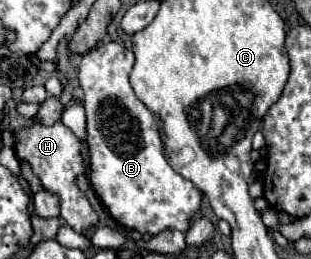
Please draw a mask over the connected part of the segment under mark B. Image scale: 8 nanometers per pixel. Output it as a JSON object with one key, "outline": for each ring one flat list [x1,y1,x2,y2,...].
{"outline":[[116,42,100,44,82,56,78,78,84,90,84,106,86,106,86,144,90,152,90,184,118,224,138,230,140,234,148,232,152,236,156,236,162,230,186,232,190,228,192,218,200,212,202,192,194,186,194,182,182,178,166,162,164,142,160,136,162,130,160,120,152,110,148,110,136,98,128,82,132,66,134,66,134,54]]}

